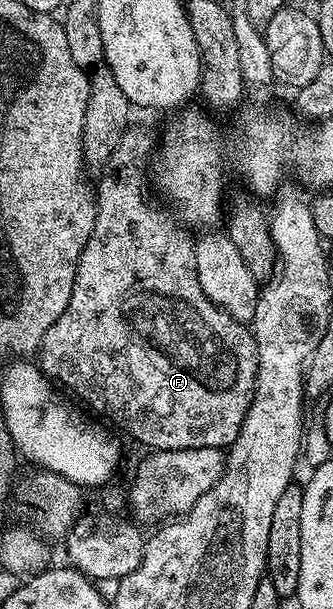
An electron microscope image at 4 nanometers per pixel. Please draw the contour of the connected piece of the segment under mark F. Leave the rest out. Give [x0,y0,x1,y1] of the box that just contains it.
[37,126,259,451]

